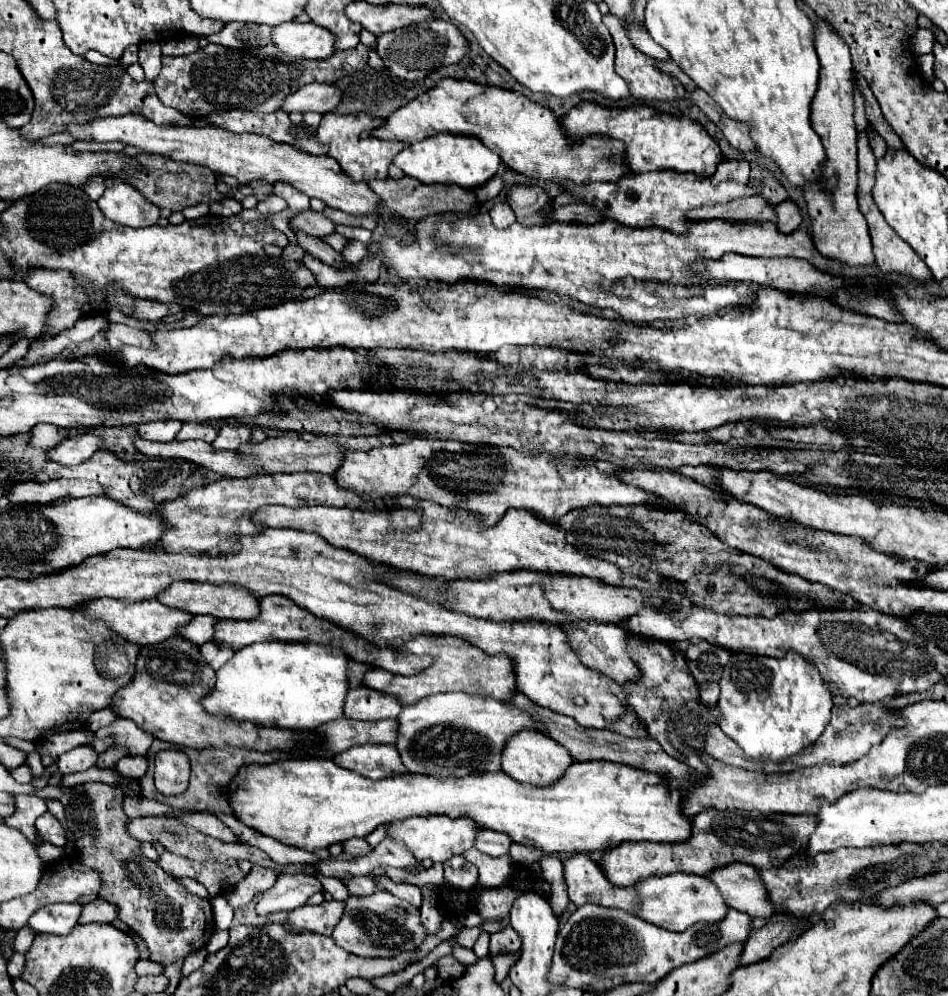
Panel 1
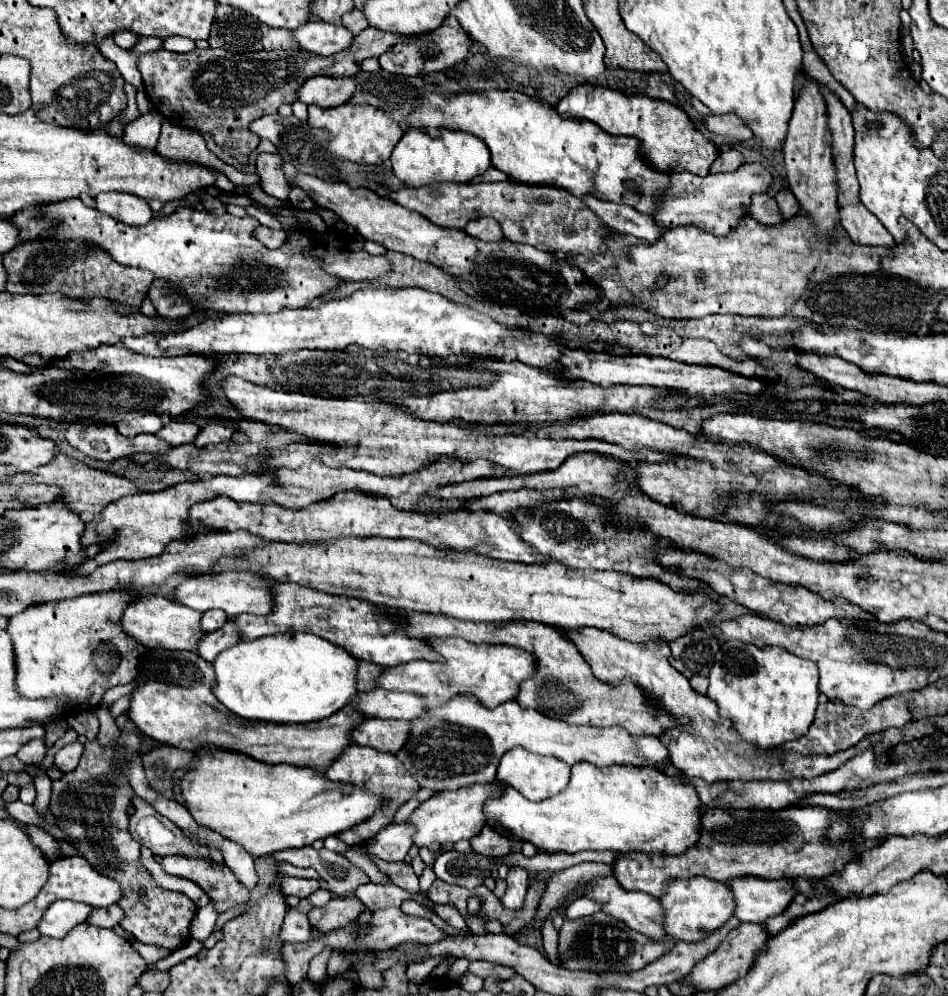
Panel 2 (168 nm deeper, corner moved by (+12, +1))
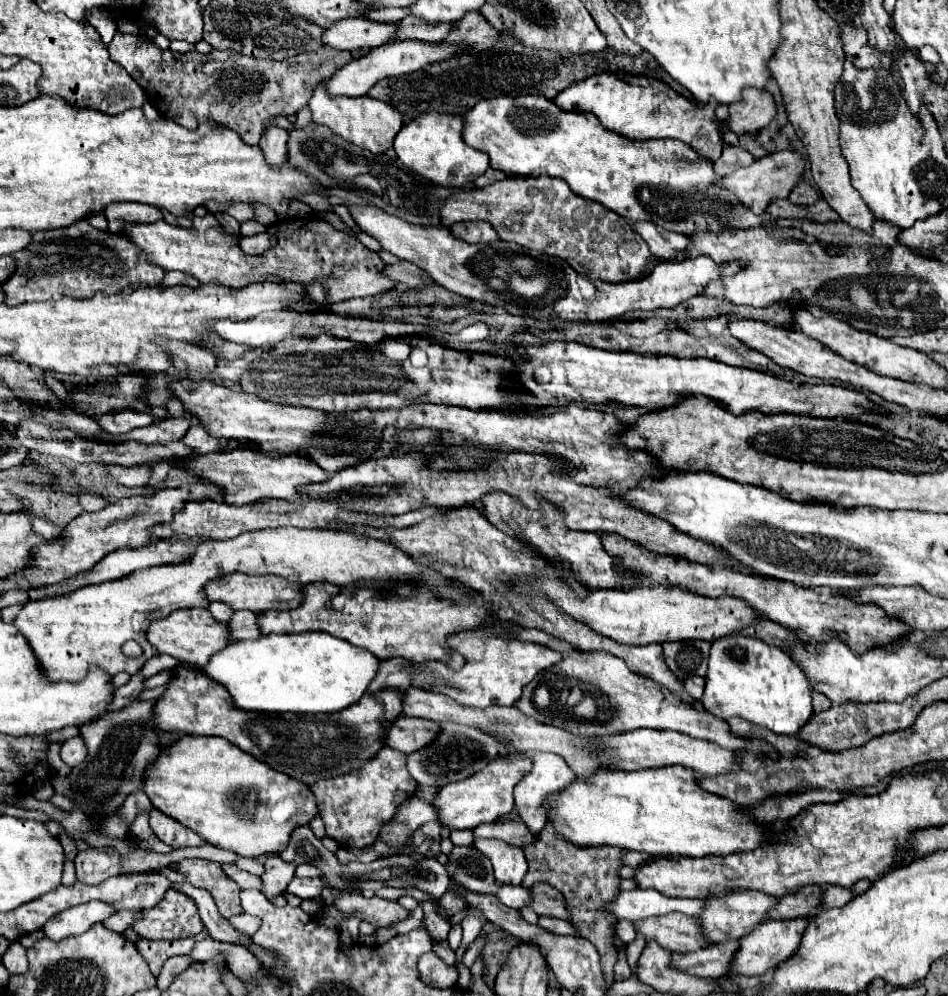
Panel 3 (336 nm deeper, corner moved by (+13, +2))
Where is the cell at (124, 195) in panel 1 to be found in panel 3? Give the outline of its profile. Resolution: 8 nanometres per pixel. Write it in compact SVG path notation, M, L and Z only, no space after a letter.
M118 202L108 206L108 210L104 210L104 216L108 220L110 232L122 234L126 230L126 226L130 224L152 224L162 220L162 214L158 208L154 206L144 206L144 204L136 204L136 202Z

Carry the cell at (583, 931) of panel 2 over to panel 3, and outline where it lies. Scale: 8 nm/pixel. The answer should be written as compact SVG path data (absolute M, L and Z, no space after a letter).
M616 938L616 946L618 946L618 962L614 966L614 978L616 980L626 980L630 976L630 966L626 962L626 956L624 956L624 944Z

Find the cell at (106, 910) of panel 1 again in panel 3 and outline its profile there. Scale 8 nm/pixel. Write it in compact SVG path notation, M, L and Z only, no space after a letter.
M118 910L112 918L108 918L108 922L104 922L104 926L106 926L108 930L114 930L114 932L122 934L122 932L126 932L128 928L132 928L134 920L138 920L138 918L142 918L142 914L140 914L140 912L132 912L132 910Z

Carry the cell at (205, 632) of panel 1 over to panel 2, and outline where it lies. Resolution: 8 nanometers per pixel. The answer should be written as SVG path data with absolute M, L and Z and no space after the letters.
M213 609L213 611L205 611L205 615L201 617L201 629L203 631L217 631L217 629L221 629L223 625L227 623L227 615L225 613L221 613L221 611L217 611L217 609Z

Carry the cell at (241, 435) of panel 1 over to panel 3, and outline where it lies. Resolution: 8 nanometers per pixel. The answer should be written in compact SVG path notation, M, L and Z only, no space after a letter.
M190 426L188 434L184 434L182 442L188 448L192 448L196 454L210 454L210 452L220 450L220 446L222 446L222 440L208 438L208 432L202 426Z

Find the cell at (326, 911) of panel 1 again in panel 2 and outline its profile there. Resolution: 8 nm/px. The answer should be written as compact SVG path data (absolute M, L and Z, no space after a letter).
M355 895L349 897L333 897L325 907L315 907L307 913L309 923L319 931L331 931L333 927L341 927L341 923L349 923L349 919L357 919L363 911L361 901Z

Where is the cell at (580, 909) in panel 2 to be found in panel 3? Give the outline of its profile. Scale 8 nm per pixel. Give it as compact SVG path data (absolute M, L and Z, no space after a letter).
M636 888L630 892L620 892L616 902L612 902L608 908L612 908L612 914L616 914L616 918L638 922L642 918L660 916L666 912L698 916L704 908L704 902L701 899L668 898L660 896L656 890Z

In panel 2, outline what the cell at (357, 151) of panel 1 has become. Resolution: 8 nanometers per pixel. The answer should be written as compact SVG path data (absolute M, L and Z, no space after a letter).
M339 105L331 109L309 107L309 125L315 129L325 129L329 133L327 151L341 161L351 161L357 165L381 165L391 157L393 147L403 137L403 129L383 111L369 105Z

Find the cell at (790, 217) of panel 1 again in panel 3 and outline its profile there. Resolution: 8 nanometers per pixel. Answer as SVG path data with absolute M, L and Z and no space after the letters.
M800 182L794 190L792 190L792 194L790 194L790 202L794 202L794 204L802 204L802 206L808 206L808 204L814 204L816 200L820 198L820 192L810 184L810 182Z

